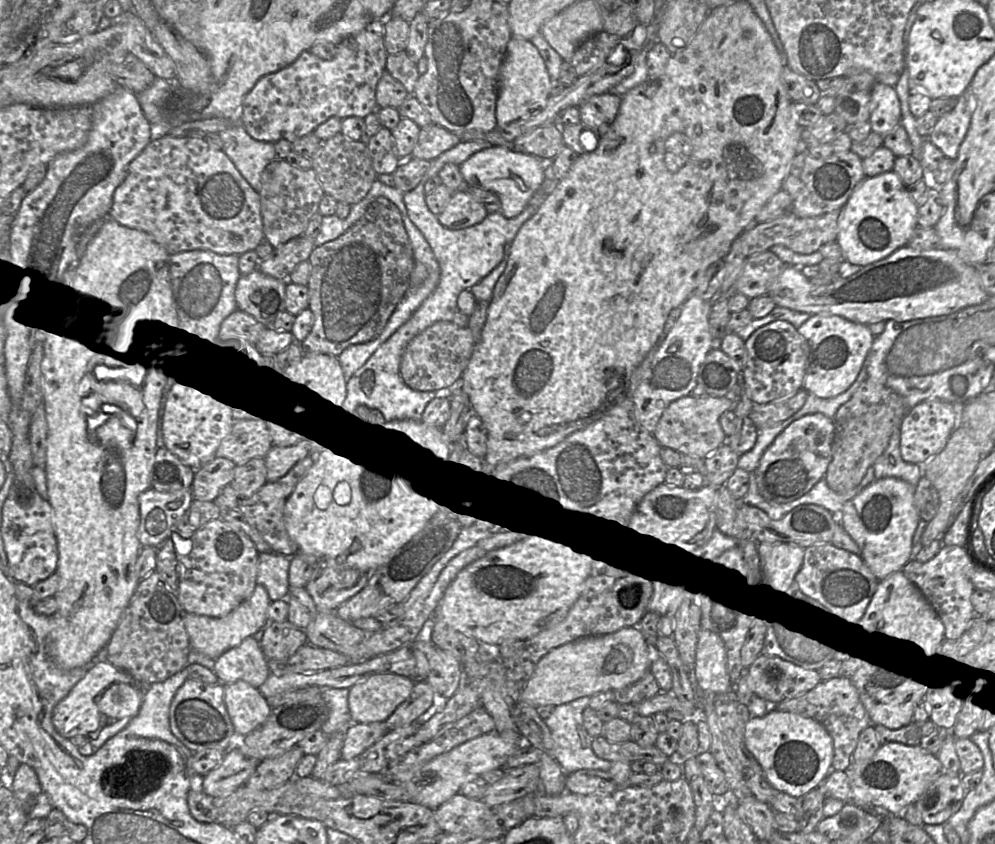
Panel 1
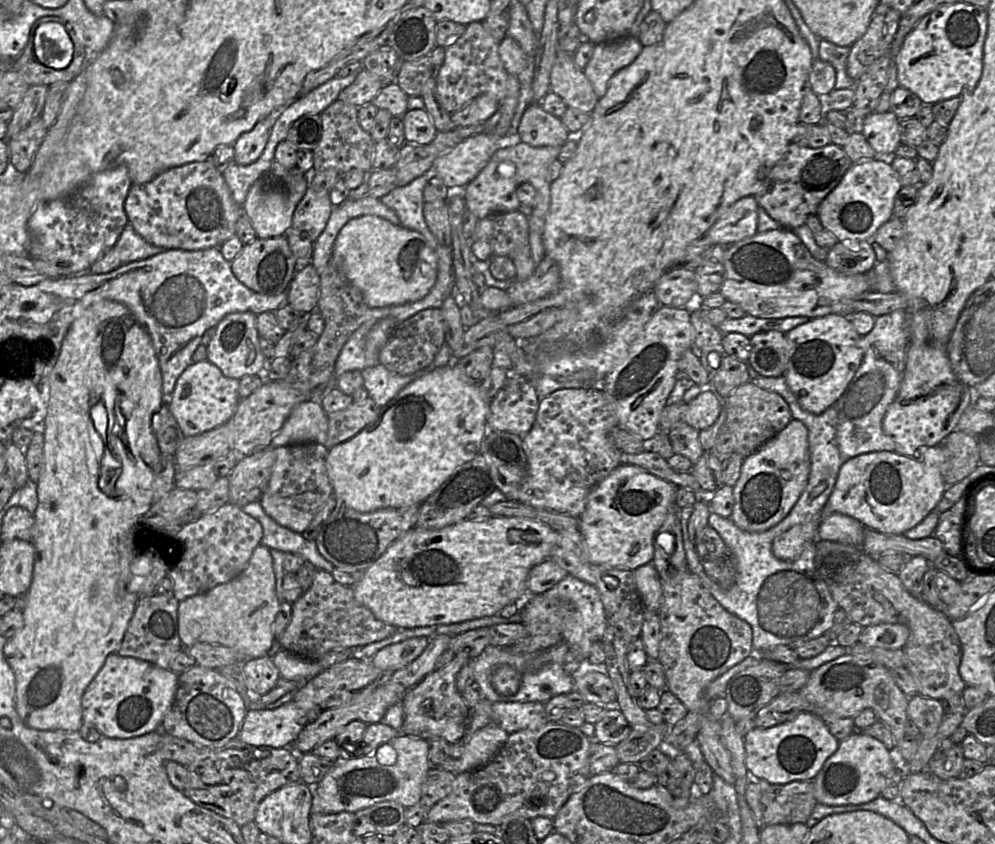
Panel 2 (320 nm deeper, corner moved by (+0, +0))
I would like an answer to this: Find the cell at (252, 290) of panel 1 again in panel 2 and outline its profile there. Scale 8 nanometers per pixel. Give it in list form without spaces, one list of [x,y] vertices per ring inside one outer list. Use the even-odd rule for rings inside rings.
[[[285,235],[261,239],[256,237],[245,244],[230,262],[234,276],[250,290],[264,295],[277,295],[287,291],[296,272],[296,261]]]

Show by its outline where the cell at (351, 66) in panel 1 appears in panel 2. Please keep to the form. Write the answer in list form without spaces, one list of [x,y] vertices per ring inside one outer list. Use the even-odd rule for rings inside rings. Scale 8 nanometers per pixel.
[[[273,111],[268,117],[258,121],[250,131],[242,133],[236,139],[233,143],[235,163],[249,165],[260,157],[277,117],[278,111]]]

